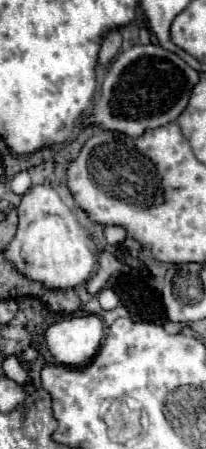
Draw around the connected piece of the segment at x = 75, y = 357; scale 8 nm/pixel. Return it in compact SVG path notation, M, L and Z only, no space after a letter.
M71 316L45 330L45 348L65 366L83 366L99 350L103 324L99 316Z

